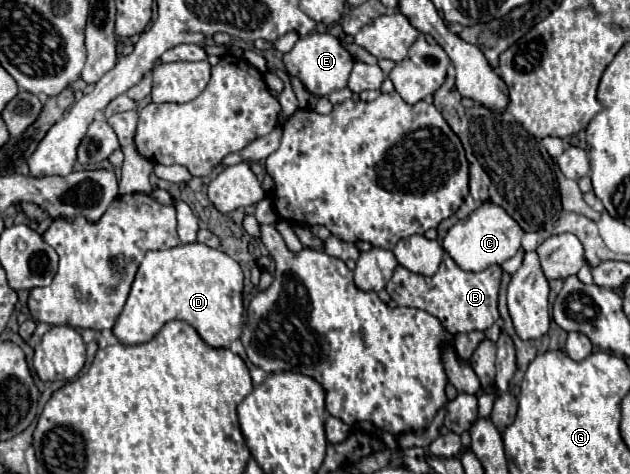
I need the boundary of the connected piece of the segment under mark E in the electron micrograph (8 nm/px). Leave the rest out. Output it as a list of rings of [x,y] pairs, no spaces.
[[[309,34],[305,38],[299,38],[293,50],[283,54],[283,64],[291,76],[297,76],[303,86],[317,98],[329,96],[335,90],[341,90],[347,86],[353,58],[351,54],[339,44],[339,40],[331,34]]]

